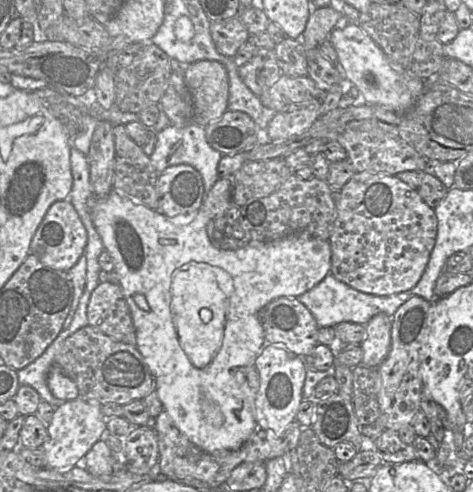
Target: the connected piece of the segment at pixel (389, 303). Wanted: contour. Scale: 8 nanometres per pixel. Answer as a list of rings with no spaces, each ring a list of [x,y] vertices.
[[[330,273],[319,284],[299,297],[299,299],[311,312],[319,328],[324,328],[333,327],[342,322],[366,325],[374,316],[380,313],[392,317],[397,309],[412,296],[411,291],[389,296],[376,296],[362,293],[337,280]]]

